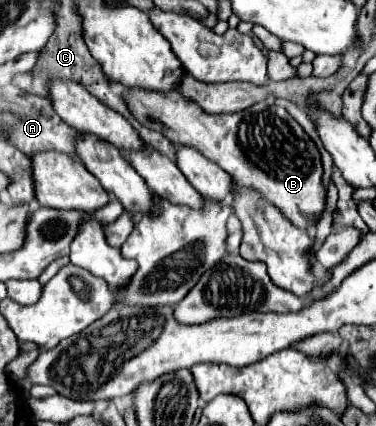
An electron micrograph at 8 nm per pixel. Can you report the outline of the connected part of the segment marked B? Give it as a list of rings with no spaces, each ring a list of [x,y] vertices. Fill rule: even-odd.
[[[127,91],[127,103],[133,107],[139,123],[163,133],[173,145],[197,149],[203,157],[227,171],[239,187],[255,189],[295,227],[309,229],[321,219],[327,205],[321,153],[283,107],[261,101],[239,113],[209,115],[197,103],[185,103],[177,93],[149,95],[149,91]]]

